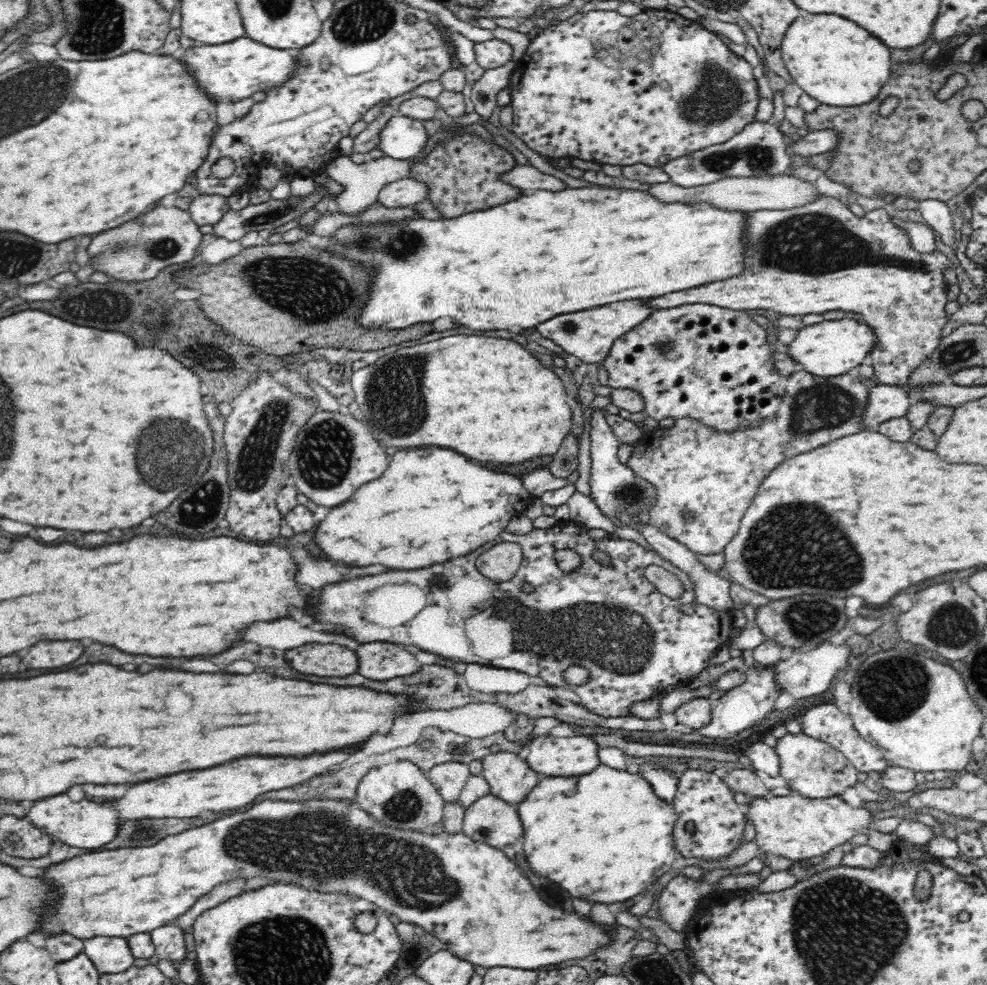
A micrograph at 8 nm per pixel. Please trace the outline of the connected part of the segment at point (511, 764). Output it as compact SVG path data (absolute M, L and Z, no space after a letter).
M508 751L491 753L482 760L483 778L488 780L491 794L510 804L519 804L544 776L535 772L527 760Z

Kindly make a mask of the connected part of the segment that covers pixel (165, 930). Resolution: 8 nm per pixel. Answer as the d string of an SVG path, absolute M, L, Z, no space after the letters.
M173 923L161 926L150 932L159 959L178 961L186 956L186 942L183 930Z

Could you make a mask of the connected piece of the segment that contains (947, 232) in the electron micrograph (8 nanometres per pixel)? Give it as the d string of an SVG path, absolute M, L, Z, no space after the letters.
M929 198L919 202L919 209L924 217L925 224L934 232L942 235L944 244L954 244L956 238L950 205L942 199Z

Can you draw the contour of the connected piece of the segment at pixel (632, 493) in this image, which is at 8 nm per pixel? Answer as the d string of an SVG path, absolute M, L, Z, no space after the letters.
M593 410L590 420L590 498L596 503L601 514L610 520L630 516L638 520L640 512L650 512L658 502L659 490L652 482L640 476L631 466L622 464L618 458L618 447L621 445L618 435L614 433L610 424L606 422L601 410Z

